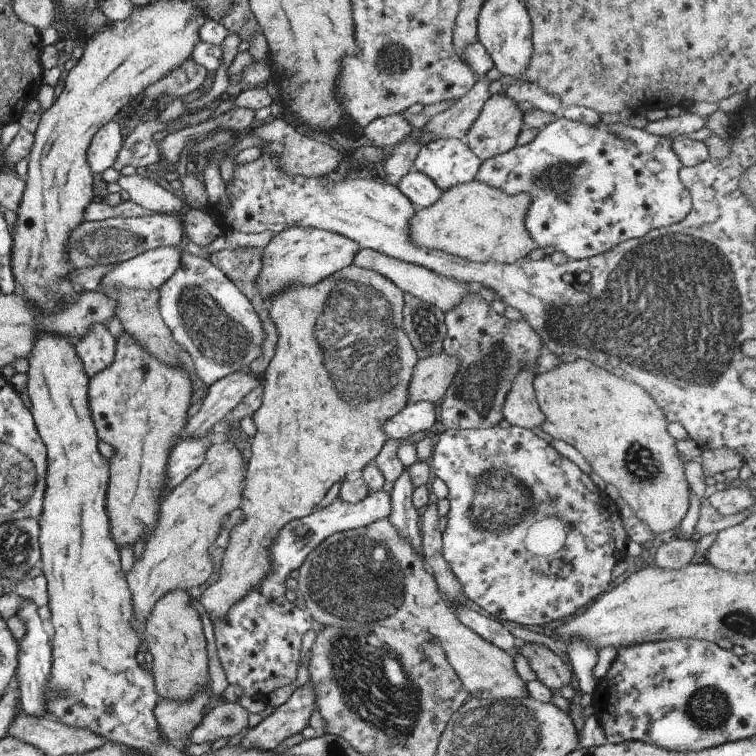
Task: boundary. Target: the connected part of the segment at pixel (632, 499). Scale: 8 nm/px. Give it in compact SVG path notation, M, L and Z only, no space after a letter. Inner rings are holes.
M584 357L560 362L550 370L539 370L532 380L534 396L545 416L540 428L552 438L573 446L590 464L593 472L613 484L623 500L621 509L629 509L647 524L654 535L676 530L689 506L689 488L683 475L683 464L677 456L675 439L666 431L668 423L660 407L636 382L621 380L603 368L597 368Z

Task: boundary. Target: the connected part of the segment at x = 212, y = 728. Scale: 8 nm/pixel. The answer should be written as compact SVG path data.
M223 700L203 716L201 722L189 734L189 740L195 744L214 742L219 738L229 740L241 729L247 728L247 710L238 702Z

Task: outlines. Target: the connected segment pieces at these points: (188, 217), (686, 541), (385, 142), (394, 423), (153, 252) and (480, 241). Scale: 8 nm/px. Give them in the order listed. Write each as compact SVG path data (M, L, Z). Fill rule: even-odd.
M189 207L185 216L180 220L183 234L199 248L207 248L209 243L223 230L216 217L201 209L194 210Z
M676 536L670 542L663 543L653 556L655 567L663 569L679 569L688 565L697 548L695 537Z
M395 113L372 120L360 130L360 135L365 136L373 146L391 148L413 130L402 114Z
M407 403L401 412L391 416L381 426L387 439L403 440L405 443L426 432L438 420L435 403Z
M179 245L157 247L121 261L101 278L100 286L144 291L158 289L177 270L181 249Z
M472 179L440 193L429 208L416 209L415 214L409 218L409 236L416 246L441 250L471 262L493 261L499 264L513 264L537 248L529 232L525 230L525 212L529 208L529 202L531 202L531 196L527 192L520 191L509 196L502 193L499 188L493 188L485 182Z

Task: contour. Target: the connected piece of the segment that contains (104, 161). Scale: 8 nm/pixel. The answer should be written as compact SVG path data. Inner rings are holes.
M111 120L93 134L86 150L86 160L91 172L101 174L115 162L123 142L120 128L117 122Z

